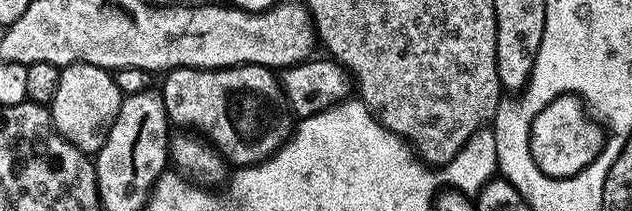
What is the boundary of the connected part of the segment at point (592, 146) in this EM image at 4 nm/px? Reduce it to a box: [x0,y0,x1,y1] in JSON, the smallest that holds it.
[530,97,608,179]

